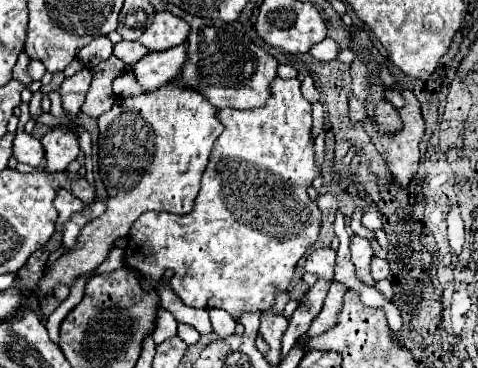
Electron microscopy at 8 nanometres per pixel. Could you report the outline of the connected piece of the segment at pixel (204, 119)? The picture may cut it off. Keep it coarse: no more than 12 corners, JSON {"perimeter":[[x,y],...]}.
{"perimeter":[[172,83],[98,119],[108,209],[38,297],[92,275],[146,211],[190,213],[216,107]]}

